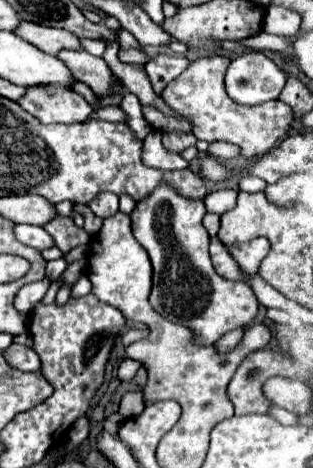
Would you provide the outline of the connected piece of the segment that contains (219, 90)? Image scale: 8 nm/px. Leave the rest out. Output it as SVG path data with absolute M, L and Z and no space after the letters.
M221 55L199 57L189 63L189 67L173 79L165 91L165 103L193 121L193 133L197 139L205 139L207 143L229 141L241 147L241 157L257 159L267 153L291 127L293 113L279 99L267 101L265 105L237 105L225 91L225 71L229 67L229 59Z

